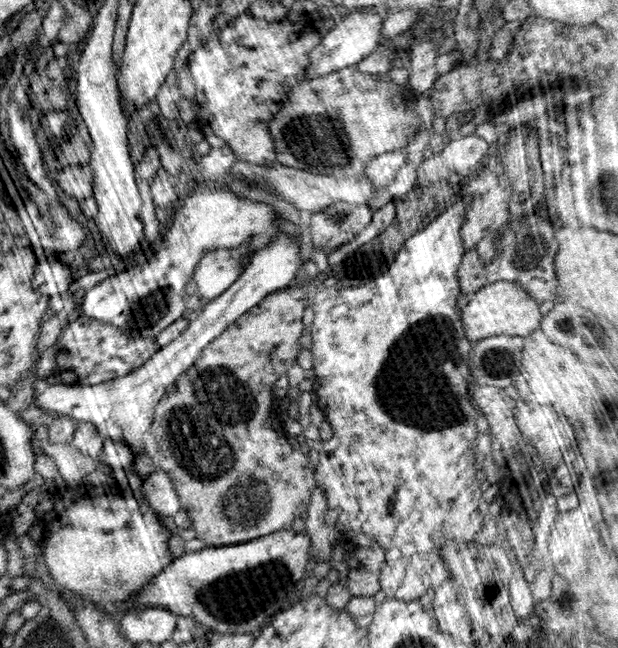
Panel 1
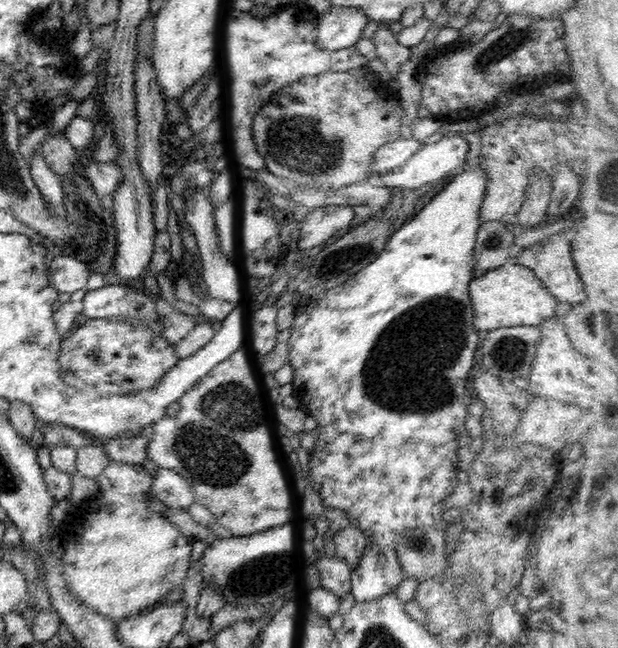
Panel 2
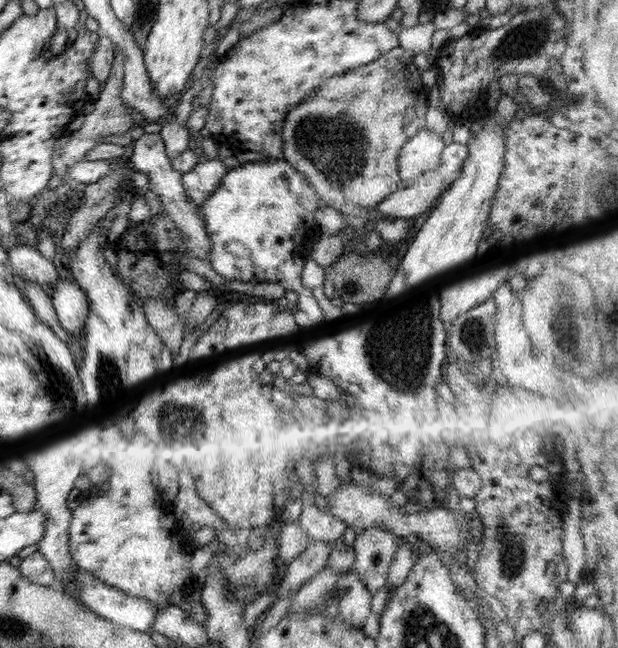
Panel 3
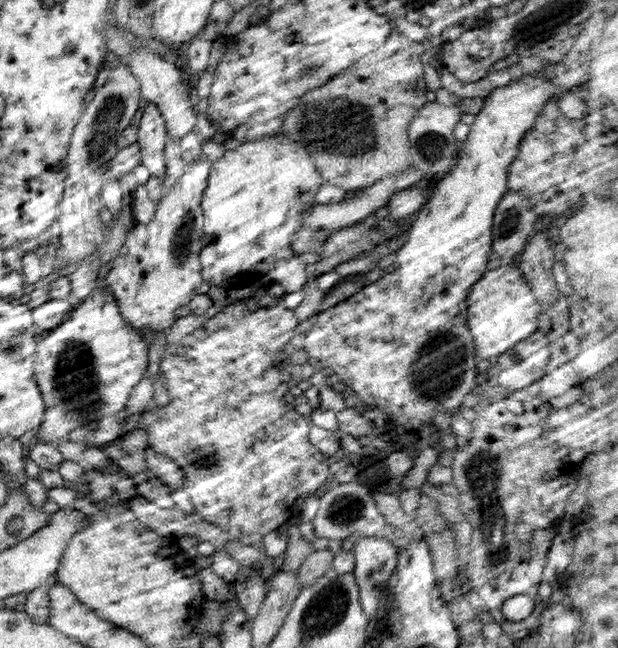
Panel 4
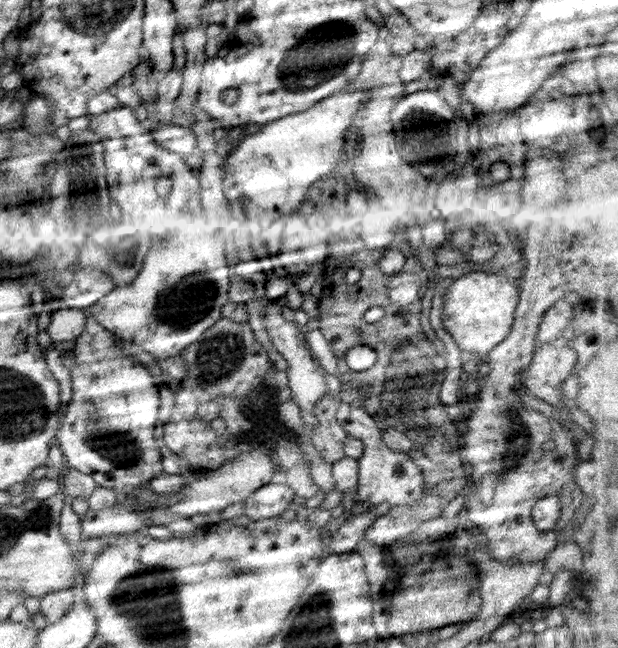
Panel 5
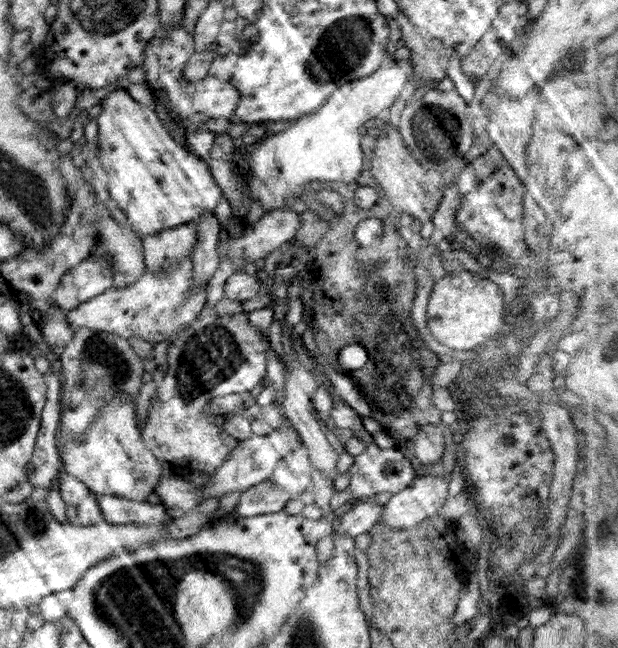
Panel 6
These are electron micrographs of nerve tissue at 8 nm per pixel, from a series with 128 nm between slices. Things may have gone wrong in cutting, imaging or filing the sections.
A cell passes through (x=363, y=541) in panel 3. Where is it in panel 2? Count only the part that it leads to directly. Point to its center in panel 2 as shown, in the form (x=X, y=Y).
(x=335, y=574)

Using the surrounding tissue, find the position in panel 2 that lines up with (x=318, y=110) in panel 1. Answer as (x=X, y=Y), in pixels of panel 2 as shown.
(x=302, y=112)

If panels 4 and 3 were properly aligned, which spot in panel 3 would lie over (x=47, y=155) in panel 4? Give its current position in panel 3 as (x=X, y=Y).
(x=32, y=158)

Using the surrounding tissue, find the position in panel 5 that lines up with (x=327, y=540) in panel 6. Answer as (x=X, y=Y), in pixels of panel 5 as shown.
(x=337, y=540)

